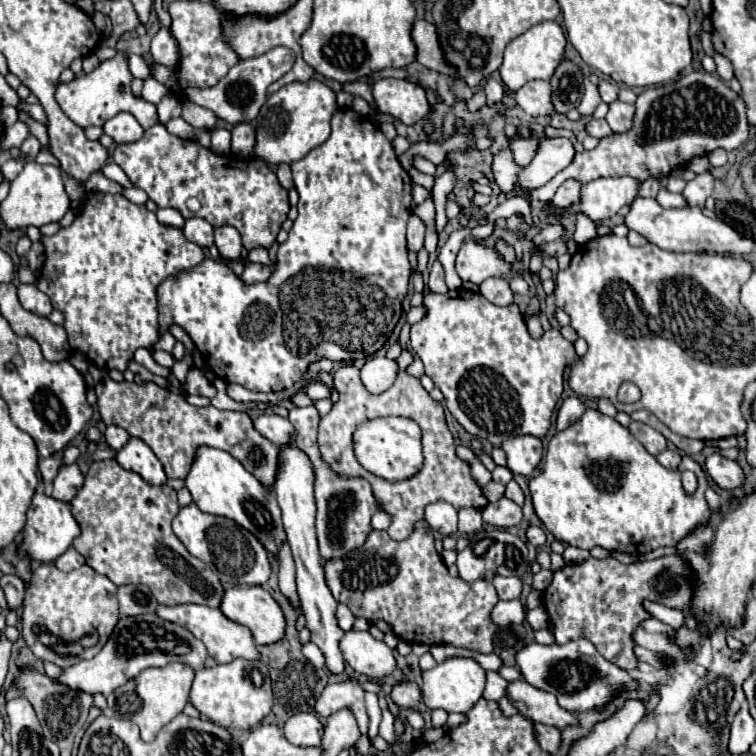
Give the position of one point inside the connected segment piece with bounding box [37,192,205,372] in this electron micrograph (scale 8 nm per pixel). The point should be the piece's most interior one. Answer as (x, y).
(101, 273)

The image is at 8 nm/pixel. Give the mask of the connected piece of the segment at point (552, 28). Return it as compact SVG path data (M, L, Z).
M541 22L541 24L535 24L533 28L529 28L525 34L517 36L505 50L505 58L503 58L503 64L499 68L501 72L501 78L503 78L503 84L509 88L509 90L519 90L525 82L529 80L551 80L555 68L559 66L559 62L563 60L563 54L565 54L565 34L563 34L563 28L557 24L557 22Z

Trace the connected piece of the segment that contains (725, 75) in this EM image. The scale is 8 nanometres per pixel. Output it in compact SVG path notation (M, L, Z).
M715 53L713 59L716 64L716 73L723 80L730 81L734 77L734 71L731 62L719 53Z

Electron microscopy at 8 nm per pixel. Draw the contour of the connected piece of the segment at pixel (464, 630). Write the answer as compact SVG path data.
M415 528L411 536L401 542L389 538L385 530L373 530L367 536L367 542L359 550L347 554L347 558L327 560L323 564L323 572L335 600L347 604L353 616L367 618L371 622L385 620L387 624L391 624L393 632L409 644L451 644L481 654L493 652L493 636L497 632L497 626L491 620L491 610L499 602L495 586L487 580L477 580L469 584L461 578L451 578L447 566L433 546L433 534L429 528Z

